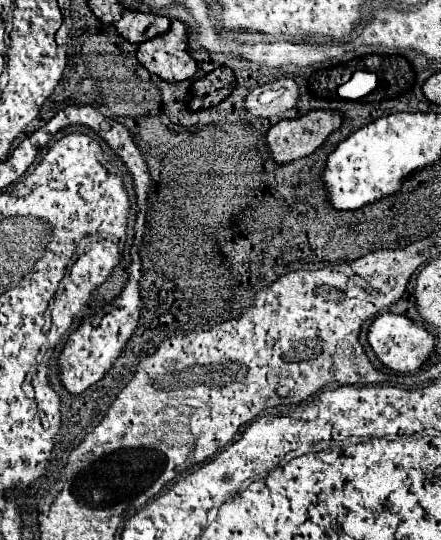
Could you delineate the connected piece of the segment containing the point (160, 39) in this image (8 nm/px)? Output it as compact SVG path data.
M179 20L171 22L167 32L139 44L137 60L165 82L181 82L197 72L197 62L187 50L185 26Z

